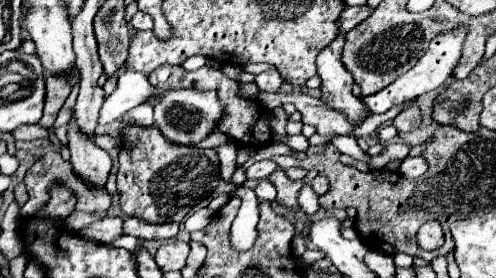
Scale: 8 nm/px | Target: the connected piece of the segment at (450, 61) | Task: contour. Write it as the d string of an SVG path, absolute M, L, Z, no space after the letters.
M460 27L460 29L454 29L446 35L438 35L428 51L424 53L424 57L408 71L404 73L402 77L398 77L394 83L390 83L386 89L382 89L380 93L374 93L374 95L368 95L368 97L360 97L366 107L370 109L370 113L386 113L388 109L404 103L404 101L410 101L410 99L416 99L420 97L422 93L428 93L440 85L446 83L446 79L452 75L452 69L458 65L460 61L460 55L462 55L462 43L464 43L464 37L466 37L466 29Z

